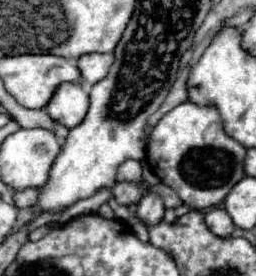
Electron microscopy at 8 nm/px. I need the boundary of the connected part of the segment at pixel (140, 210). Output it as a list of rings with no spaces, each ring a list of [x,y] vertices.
[[[149,192],[147,196],[143,196],[143,198],[139,200],[135,216],[137,216],[145,226],[155,226],[155,224],[159,224],[159,222],[163,220],[163,212],[165,212],[165,208],[163,208],[161,198],[159,198],[157,194]]]

